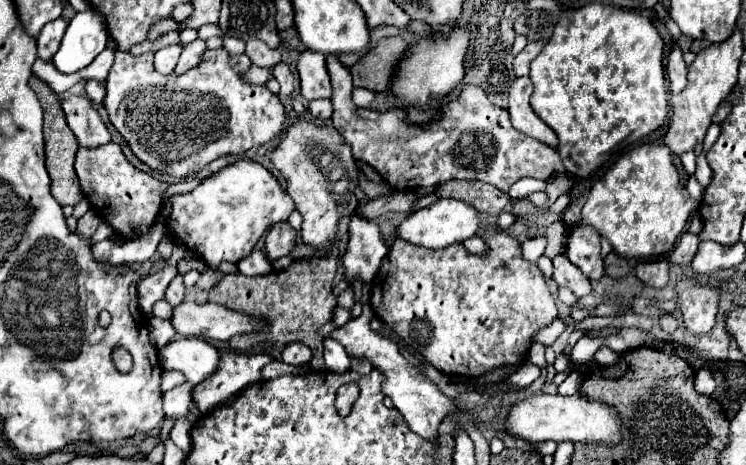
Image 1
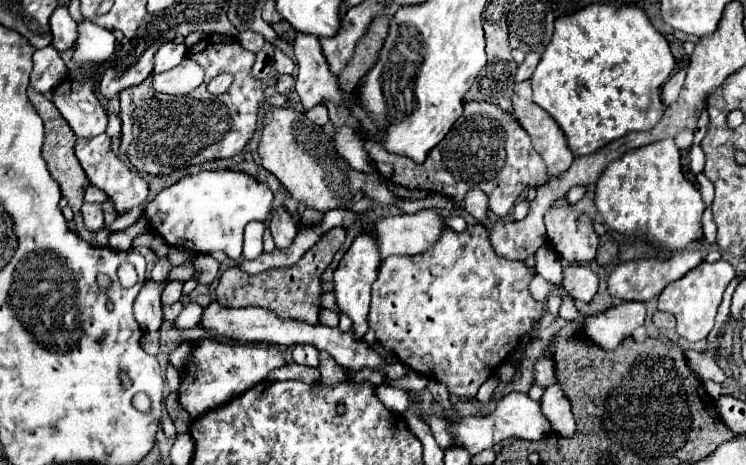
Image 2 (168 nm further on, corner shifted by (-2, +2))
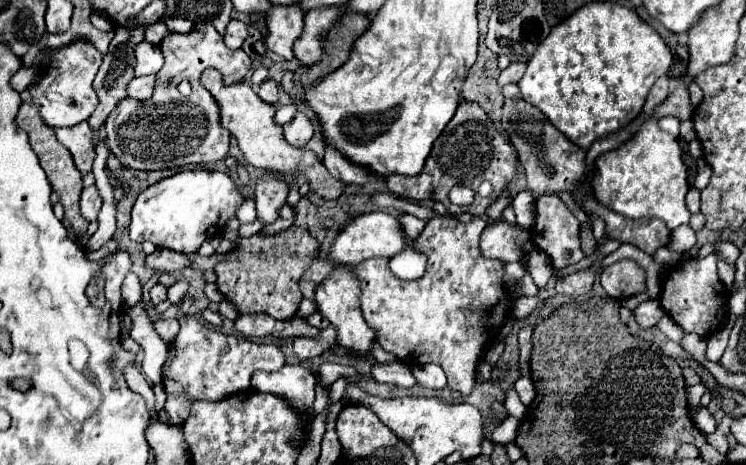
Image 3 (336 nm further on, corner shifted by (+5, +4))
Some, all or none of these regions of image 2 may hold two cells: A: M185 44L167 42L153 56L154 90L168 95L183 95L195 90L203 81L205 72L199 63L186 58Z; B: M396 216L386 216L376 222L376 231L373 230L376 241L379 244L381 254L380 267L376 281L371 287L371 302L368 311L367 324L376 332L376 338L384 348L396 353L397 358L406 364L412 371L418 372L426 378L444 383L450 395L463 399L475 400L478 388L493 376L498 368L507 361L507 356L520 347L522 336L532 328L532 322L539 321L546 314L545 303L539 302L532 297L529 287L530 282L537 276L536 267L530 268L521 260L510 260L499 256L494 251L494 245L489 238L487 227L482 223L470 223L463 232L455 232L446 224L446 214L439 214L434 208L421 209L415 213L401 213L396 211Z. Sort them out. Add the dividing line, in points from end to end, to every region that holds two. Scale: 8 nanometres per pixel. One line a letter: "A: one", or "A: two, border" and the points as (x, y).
A: two, border (185, 58), (165, 71), (153, 73)
B: two, border (448, 229), (431, 248), (425, 251), (411, 255), (390, 254), (383, 259)

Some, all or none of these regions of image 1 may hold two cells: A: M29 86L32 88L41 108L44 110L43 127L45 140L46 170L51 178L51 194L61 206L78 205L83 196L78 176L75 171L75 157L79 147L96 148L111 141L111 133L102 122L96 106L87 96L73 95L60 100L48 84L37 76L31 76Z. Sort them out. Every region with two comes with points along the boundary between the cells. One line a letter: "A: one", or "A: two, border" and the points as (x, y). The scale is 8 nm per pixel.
A: two, border (61, 100), (60, 107), (63, 111), (65, 122), (75, 135), (79, 146)

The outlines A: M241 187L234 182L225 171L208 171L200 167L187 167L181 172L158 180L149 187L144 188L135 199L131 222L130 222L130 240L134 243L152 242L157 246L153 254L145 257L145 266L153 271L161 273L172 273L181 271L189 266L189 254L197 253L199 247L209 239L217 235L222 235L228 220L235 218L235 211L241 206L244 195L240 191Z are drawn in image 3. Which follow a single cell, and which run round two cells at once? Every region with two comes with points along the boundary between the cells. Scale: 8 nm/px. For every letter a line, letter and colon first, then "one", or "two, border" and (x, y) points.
A: two, border (157, 248), (168, 248), (180, 251), (186, 255)

